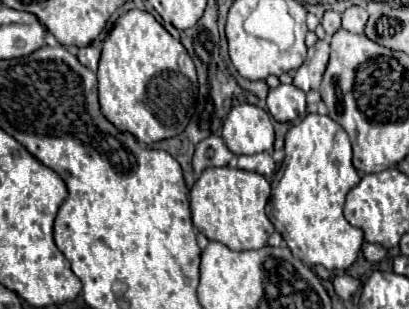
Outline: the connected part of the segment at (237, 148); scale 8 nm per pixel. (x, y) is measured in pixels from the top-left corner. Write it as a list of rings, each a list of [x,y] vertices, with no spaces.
[[[239,104],[223,122],[223,138],[235,156],[271,152],[275,142],[271,116],[259,106]]]

